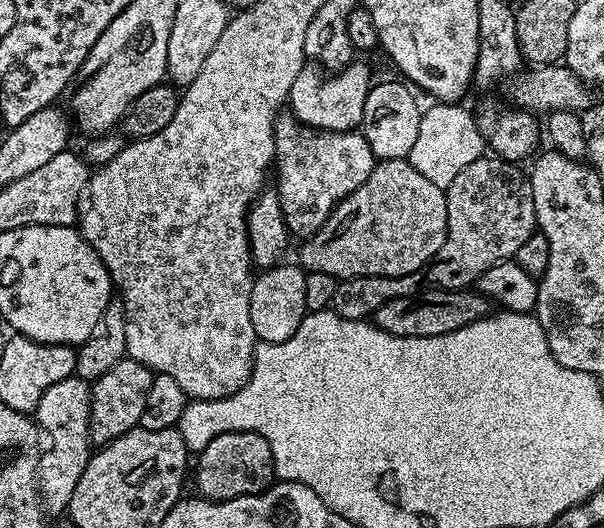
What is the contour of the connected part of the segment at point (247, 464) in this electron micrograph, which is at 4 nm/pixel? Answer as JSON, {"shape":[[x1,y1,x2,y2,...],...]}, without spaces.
{"shape":[[231,431,215,435,198,453,194,463,196,487,201,496,214,503,230,501,243,495,257,495,277,482,274,453,270,441,258,433,249,431]]}

